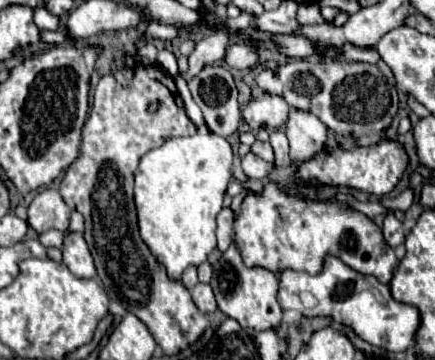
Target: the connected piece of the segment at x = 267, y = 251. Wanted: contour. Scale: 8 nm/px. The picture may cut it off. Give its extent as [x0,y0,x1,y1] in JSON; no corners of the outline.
[234,183,396,285]

